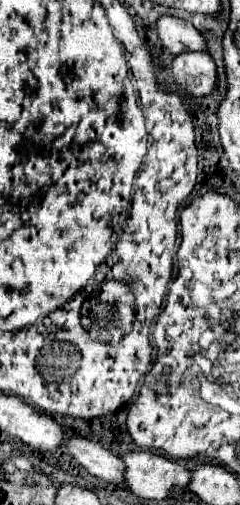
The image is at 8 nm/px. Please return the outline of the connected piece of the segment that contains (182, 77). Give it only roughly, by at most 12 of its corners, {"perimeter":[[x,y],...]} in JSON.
{"perimeter":[[182,53],[174,81],[192,97],[216,89],[210,53]]}

